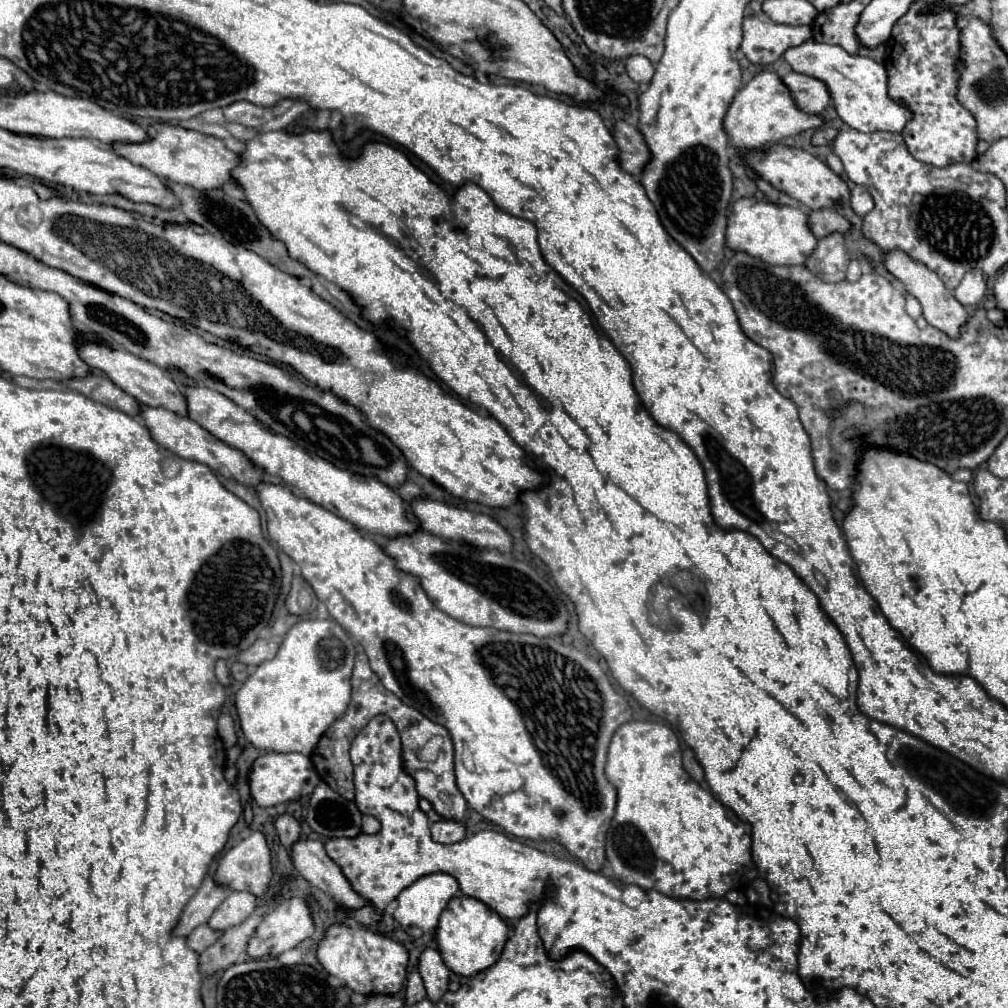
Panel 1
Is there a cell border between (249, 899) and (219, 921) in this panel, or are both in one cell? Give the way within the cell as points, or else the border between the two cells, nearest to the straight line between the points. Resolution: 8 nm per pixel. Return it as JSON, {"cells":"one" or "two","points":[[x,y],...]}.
{"cells":"one","points":[[238,914]]}

